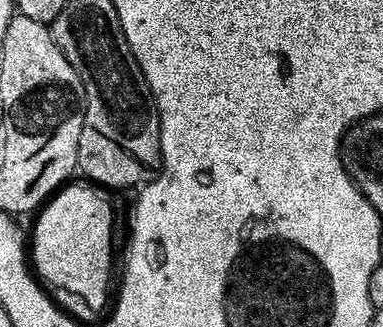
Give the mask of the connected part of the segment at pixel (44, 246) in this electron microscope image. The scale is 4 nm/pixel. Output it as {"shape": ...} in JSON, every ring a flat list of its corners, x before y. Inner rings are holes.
{"shape":[[63,184,37,210,38,218,28,229,28,265,47,290,67,293,86,305,102,305,110,293,110,232,114,217,104,198,82,185,70,184]]}

